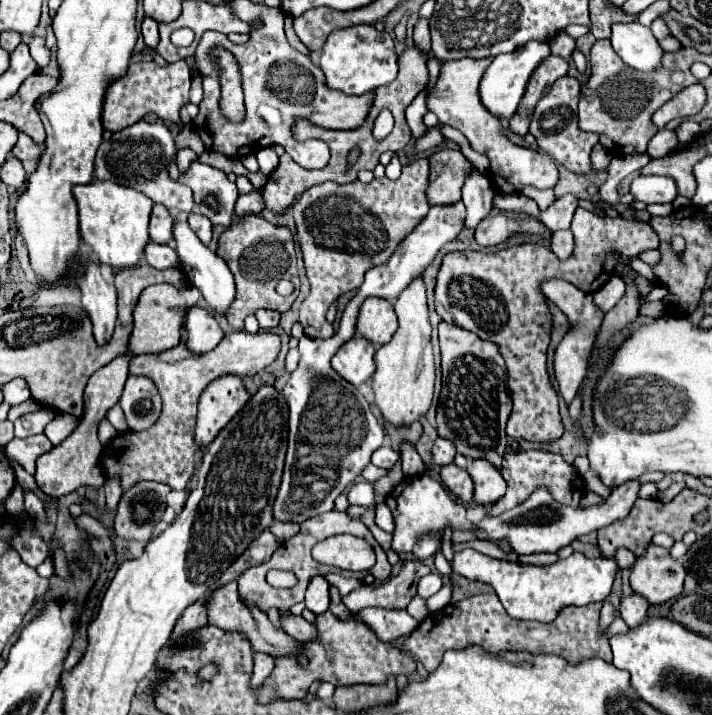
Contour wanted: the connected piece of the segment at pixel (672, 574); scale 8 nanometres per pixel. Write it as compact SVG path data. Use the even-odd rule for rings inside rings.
M649 545L647 555L639 557L631 569L631 587L651 605L663 605L683 591L685 567L669 555L669 549Z

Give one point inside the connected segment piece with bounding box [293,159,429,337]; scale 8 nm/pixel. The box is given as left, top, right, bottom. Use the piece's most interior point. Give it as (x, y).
(344, 230)

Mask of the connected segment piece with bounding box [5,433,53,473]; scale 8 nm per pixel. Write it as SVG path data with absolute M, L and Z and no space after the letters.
M39 433L39 435L31 435L31 437L25 437L25 439L11 439L9 443L7 443L7 453L15 459L15 461L19 461L21 465L23 465L23 469L27 471L27 473L35 473L35 461L43 455L43 453L47 453L47 451L51 451L53 449L53 443L43 435L43 433Z

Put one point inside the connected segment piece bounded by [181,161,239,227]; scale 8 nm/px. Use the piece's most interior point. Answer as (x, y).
(216, 196)

